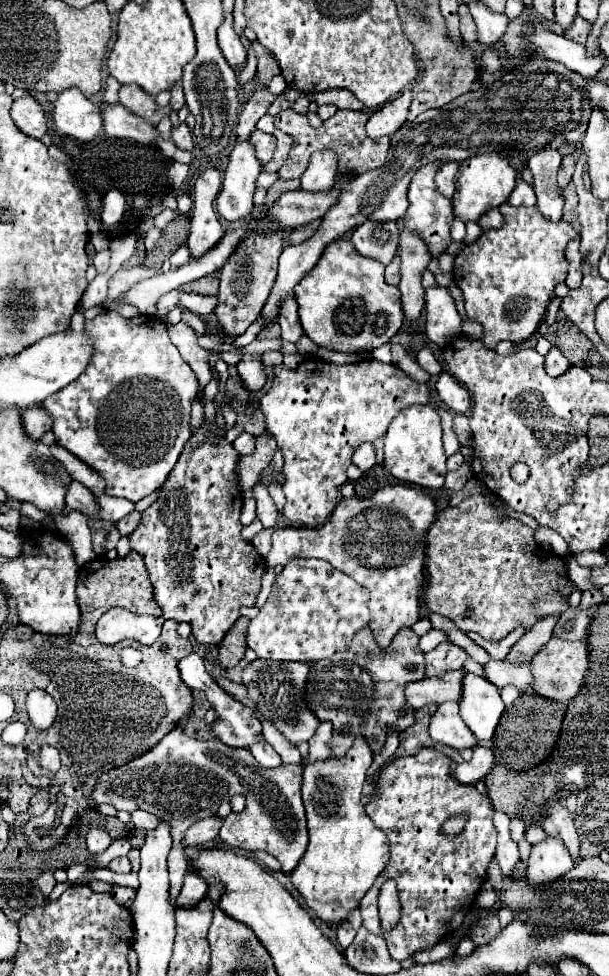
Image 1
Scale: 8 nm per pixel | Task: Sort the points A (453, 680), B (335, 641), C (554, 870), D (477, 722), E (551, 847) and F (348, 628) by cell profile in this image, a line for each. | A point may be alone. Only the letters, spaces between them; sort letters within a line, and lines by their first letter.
A
B F
C E
D

